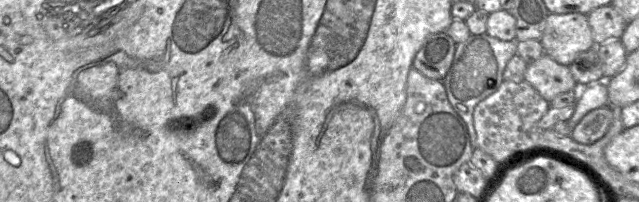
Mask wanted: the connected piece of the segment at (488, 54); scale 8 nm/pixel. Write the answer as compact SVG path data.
M487 33L472 35L462 43L456 44L453 61L442 80L447 98L457 114L465 122L473 150L478 148L477 134L474 128L473 113L476 105L495 93L503 80L508 61L517 54L517 41L502 41Z

